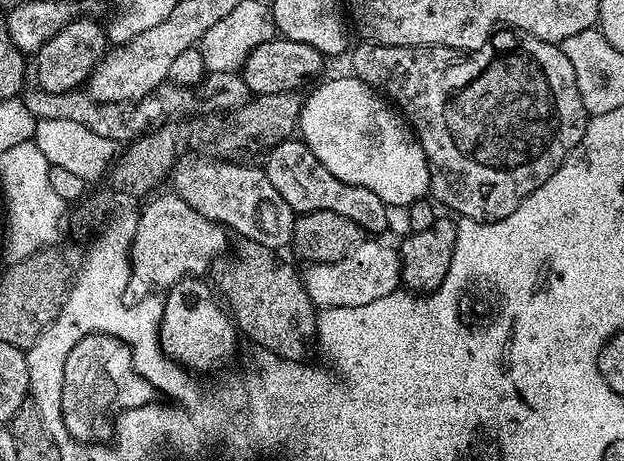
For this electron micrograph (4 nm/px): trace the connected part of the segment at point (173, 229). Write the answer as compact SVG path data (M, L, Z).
M174 193L154 196L141 211L131 243L130 288L147 295L176 286L181 279L207 273L226 251L228 234L218 223L193 209Z

